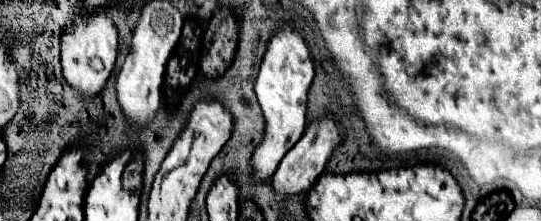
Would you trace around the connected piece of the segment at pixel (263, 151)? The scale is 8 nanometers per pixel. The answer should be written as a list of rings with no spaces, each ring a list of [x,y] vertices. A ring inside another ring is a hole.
[[[284,27],[280,33],[276,33],[266,49],[258,79],[256,79],[256,95],[266,119],[262,141],[256,145],[250,157],[252,165],[252,179],[258,183],[266,183],[282,157],[296,145],[296,141],[304,135],[306,129],[306,95],[308,87],[314,79],[314,63],[308,51],[308,45],[300,37],[300,33],[294,33],[290,27]]]

